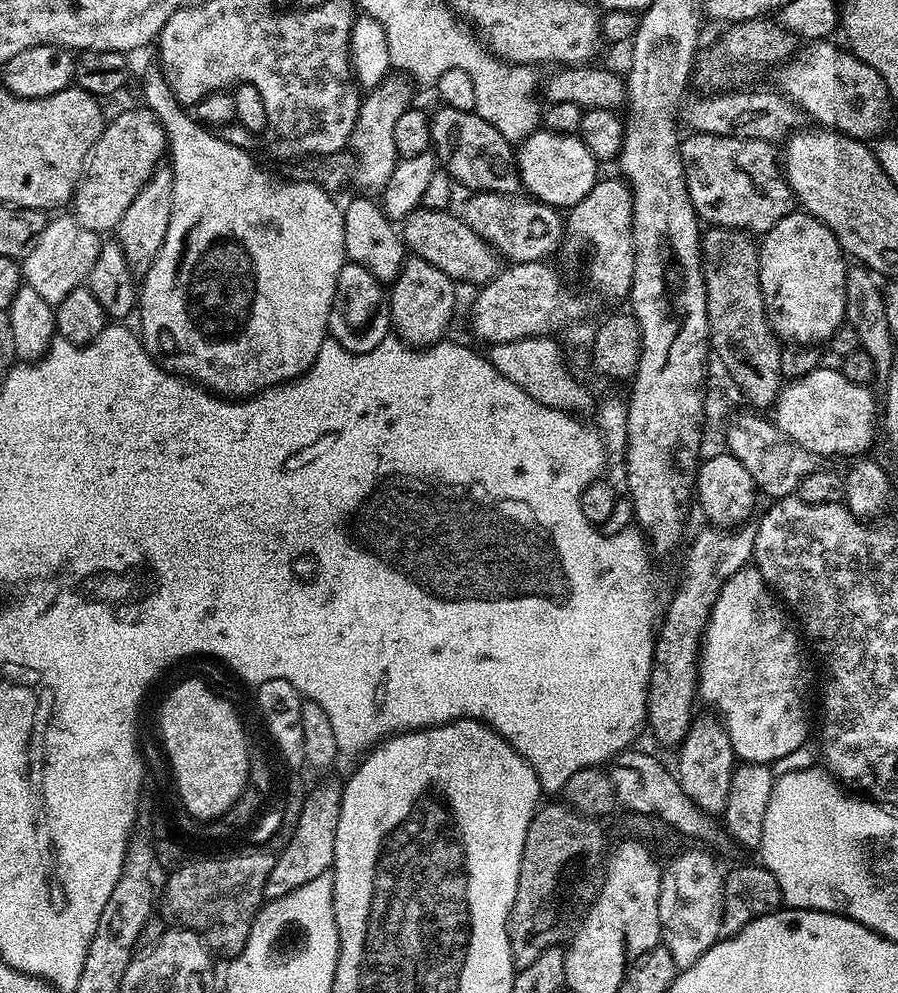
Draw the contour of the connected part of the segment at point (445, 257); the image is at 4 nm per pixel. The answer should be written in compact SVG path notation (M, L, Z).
M419 207L410 213L402 222L401 239L405 247L413 254L438 266L453 282L483 286L495 278L502 267L501 257L459 215L452 210L430 210Z

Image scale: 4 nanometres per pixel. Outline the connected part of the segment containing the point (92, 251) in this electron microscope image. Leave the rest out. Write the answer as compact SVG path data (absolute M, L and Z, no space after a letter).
M71 214L60 216L57 220L56 217L49 219L42 238L38 238L38 246L34 246L32 253L22 261L23 283L41 298L46 298L48 304L60 304L70 290L81 287L87 281L101 243L101 233L86 230L86 226L79 224Z

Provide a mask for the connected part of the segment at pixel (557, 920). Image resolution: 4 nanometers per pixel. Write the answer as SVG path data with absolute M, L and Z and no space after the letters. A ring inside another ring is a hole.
M567 803L537 807L526 830L518 890L508 915L508 941L513 969L537 961L546 950L563 945L596 900L606 864L601 821L584 816ZM569 931L569 932L568 932Z

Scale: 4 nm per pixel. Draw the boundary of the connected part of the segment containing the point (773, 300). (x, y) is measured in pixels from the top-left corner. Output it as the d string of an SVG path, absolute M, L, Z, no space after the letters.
M793 210L778 226L763 233L759 249L764 305L776 335L781 341L793 340L796 344L831 341L845 323L848 273L846 253L835 234L807 212Z

